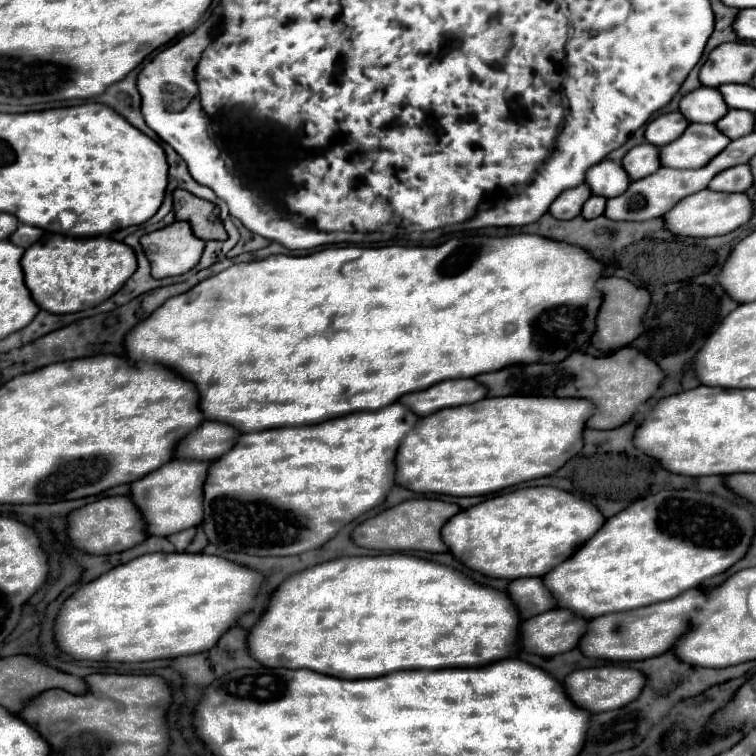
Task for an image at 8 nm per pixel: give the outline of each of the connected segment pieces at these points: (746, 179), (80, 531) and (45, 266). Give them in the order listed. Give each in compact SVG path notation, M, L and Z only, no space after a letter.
M736 165L718 173L710 181L708 189L724 191L724 193L742 193L742 191L748 191L752 183L754 183L754 175L752 175L750 165Z
M116 495L116 497L104 497L94 503L84 505L82 509L70 513L68 517L68 535L74 543L74 547L96 553L96 555L110 555L120 553L126 549L132 549L146 541L146 521L140 513L140 509L134 505L132 497L128 495Z
M44 233L22 257L24 281L32 299L44 311L64 315L96 307L112 297L136 271L134 251L110 237L76 239L62 233Z

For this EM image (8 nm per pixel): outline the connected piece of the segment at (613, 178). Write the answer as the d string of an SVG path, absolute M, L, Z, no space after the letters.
M604 159L598 165L594 165L594 167L588 169L586 183L592 189L592 195L602 195L602 197L610 199L610 197L622 195L628 189L630 177L622 169L620 163Z

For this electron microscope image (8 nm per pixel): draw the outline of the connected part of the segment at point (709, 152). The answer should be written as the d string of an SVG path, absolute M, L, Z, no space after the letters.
M690 123L678 141L660 149L660 161L674 169L698 169L716 157L730 139L716 125Z

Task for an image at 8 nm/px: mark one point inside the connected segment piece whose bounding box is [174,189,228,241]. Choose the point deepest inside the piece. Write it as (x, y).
(203, 217)

